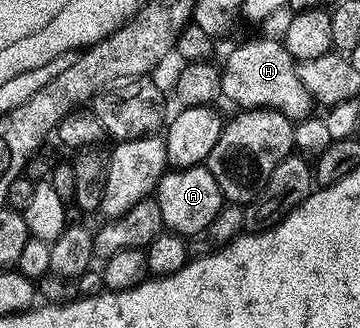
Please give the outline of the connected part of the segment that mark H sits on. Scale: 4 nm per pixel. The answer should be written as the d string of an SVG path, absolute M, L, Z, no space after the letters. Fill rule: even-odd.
M280 39L243 41L226 54L220 70L221 96L238 104L238 109L270 108L294 122L306 119L314 111L315 102L307 94L307 86L299 82L297 61Z

